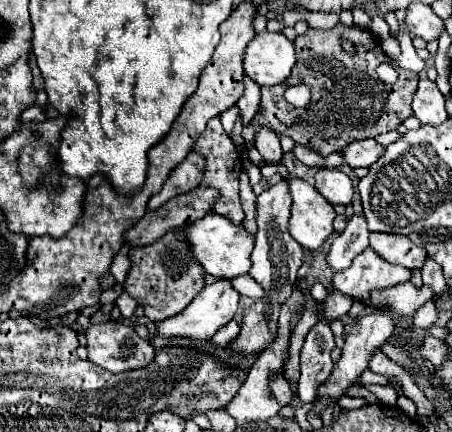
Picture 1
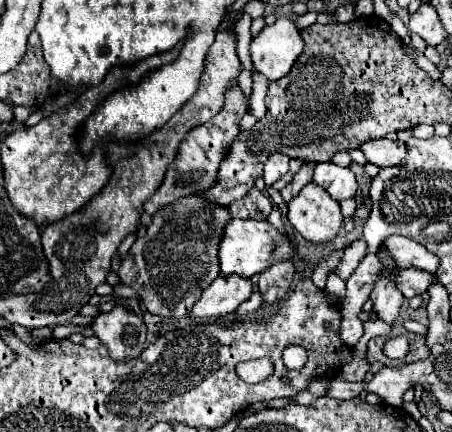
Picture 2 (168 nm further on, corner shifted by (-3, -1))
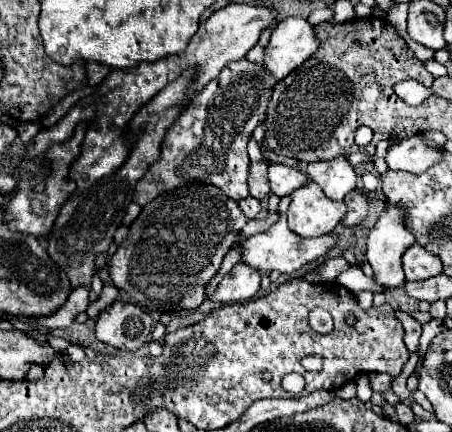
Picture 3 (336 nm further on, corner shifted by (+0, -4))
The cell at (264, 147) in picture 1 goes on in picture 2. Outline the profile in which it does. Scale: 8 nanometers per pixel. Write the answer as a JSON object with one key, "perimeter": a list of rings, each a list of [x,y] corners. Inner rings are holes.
{"perimeter":[[[272,154],[264,166],[264,182],[266,186],[272,186],[276,180],[280,180],[288,172],[288,156],[284,154]]]}

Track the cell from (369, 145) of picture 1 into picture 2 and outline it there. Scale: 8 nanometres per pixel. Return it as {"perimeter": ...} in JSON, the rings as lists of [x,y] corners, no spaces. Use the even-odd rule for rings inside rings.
{"perimeter":[[[390,138],[368,140],[366,144],[362,144],[362,152],[368,162],[380,168],[402,164],[406,160],[406,144],[400,140],[390,140]]]}

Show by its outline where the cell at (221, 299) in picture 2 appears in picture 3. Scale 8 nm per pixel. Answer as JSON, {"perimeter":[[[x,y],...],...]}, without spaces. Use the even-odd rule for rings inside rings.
{"perimeter":[[[237,263],[219,283],[217,293],[211,297],[221,303],[245,303],[259,291],[261,273],[245,263]]]}

